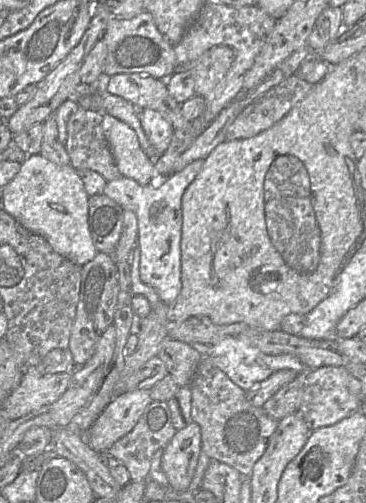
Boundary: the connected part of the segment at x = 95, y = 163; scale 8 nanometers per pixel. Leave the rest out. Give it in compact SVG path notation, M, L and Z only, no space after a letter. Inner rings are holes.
M80 107L69 117L64 147L74 169L96 171L108 182L123 176L103 132L103 114Z

